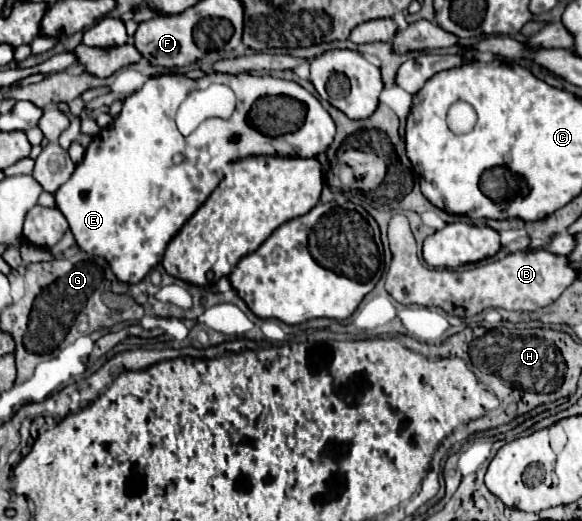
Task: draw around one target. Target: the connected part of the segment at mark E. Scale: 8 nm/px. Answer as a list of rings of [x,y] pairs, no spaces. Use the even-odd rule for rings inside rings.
[[[212,73],[202,79],[188,79],[182,75],[154,77],[148,79],[138,93],[130,95],[114,123],[92,139],[84,159],[76,165],[74,175],[56,189],[54,199],[56,207],[68,219],[80,249],[104,257],[120,281],[138,283],[156,267],[168,241],[222,181],[222,167],[226,163],[258,153],[316,157],[330,147],[334,135],[336,127],[330,113],[314,95],[294,81],[270,75],[256,77],[250,73]],[[210,83],[224,83],[238,95],[236,111],[228,121],[204,121],[190,137],[184,137],[176,129],[174,115],[192,91],[206,89]],[[260,95],[288,95],[308,107],[302,127],[294,133],[278,137],[260,133],[266,151],[258,151],[258,135],[244,135],[246,115]],[[282,137],[288,137],[284,141],[294,147],[282,147]],[[176,153],[184,155],[184,161],[178,165],[172,161]]]

